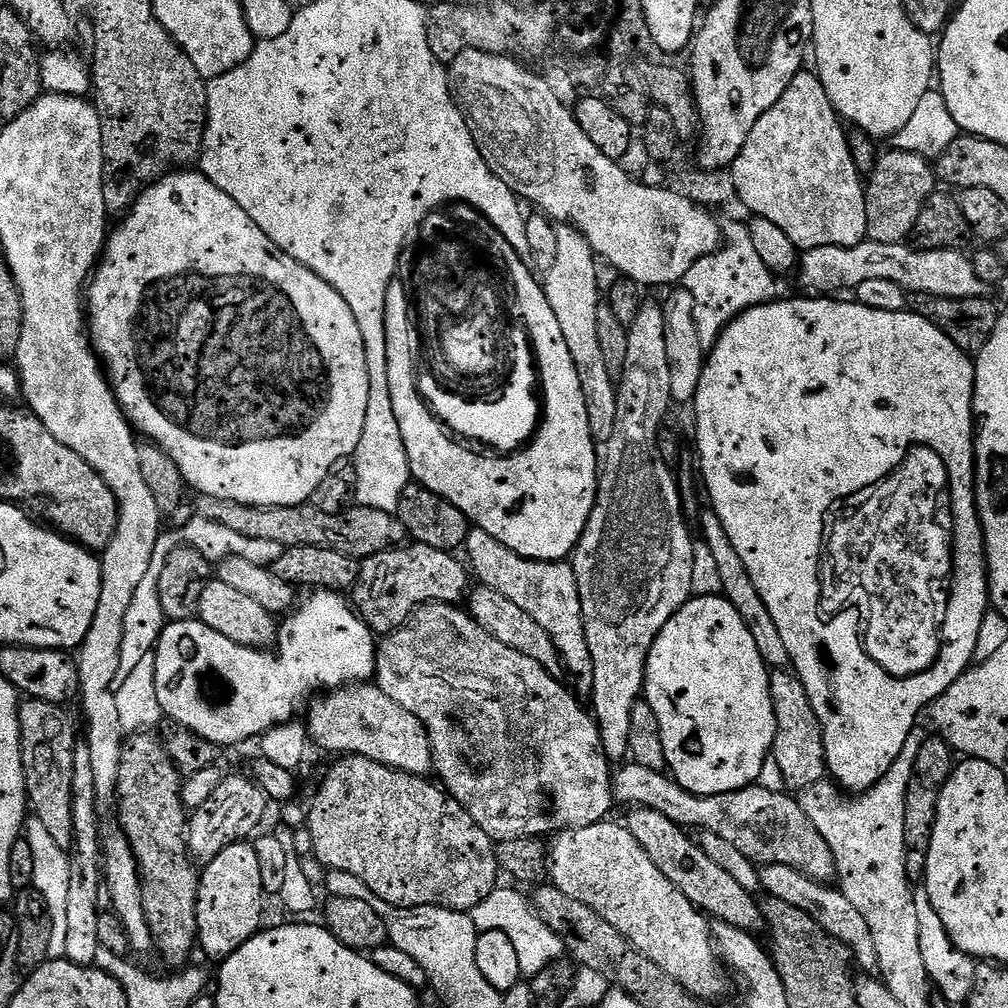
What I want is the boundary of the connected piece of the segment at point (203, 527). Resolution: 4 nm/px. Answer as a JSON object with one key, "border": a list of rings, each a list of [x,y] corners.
{"border":[[[199,514],[193,515],[193,520],[188,520],[181,530],[180,536],[176,532],[165,531],[158,538],[154,546],[154,558],[150,562],[150,568],[142,577],[138,590],[134,590],[134,598],[130,601],[130,608],[126,610],[126,622],[122,626],[122,648],[118,654],[117,681],[125,680],[127,676],[146,658],[146,654],[156,651],[156,644],[160,641],[160,635],[164,632],[164,611],[162,602],[158,602],[158,578],[162,574],[162,566],[166,558],[175,548],[181,547],[182,541],[187,547],[206,550],[209,561],[219,562],[230,558],[246,558],[246,562],[254,562],[254,566],[271,568],[278,558],[282,558],[284,547],[278,542],[269,542],[263,538],[246,538],[246,534],[238,534],[235,530],[214,522],[210,518]]]}

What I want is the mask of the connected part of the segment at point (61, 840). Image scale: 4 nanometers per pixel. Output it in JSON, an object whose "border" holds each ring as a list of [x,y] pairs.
{"border":[[[25,699],[20,706],[20,757],[31,815],[66,850],[72,846],[72,775],[76,769],[76,732],[58,704]]]}

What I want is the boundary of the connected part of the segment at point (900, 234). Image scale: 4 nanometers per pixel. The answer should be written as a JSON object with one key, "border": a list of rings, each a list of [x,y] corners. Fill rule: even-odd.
{"border":[[[888,150],[881,155],[871,172],[866,176],[866,187],[864,197],[866,198],[866,230],[868,239],[874,242],[886,242],[887,244],[903,244],[909,239],[918,222],[918,214],[922,214],[922,206],[931,198],[933,192],[938,188],[938,172],[930,165],[929,157],[910,154],[909,152],[897,152]]]}

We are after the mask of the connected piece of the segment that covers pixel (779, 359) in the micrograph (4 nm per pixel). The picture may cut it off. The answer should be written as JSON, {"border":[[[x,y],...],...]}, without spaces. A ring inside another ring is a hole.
{"border":[[[777,298],[770,304],[748,308],[738,318],[734,318],[724,327],[724,332],[716,340],[716,345],[706,356],[702,382],[698,382],[698,394],[694,401],[696,408],[696,448],[700,451],[698,472],[702,477],[706,496],[712,499],[711,511],[718,514],[722,526],[726,526],[726,534],[730,534],[730,542],[734,542],[734,550],[738,550],[738,558],[742,558],[746,566],[746,574],[758,586],[758,594],[762,594],[762,602],[770,602],[778,596],[804,596],[807,586],[807,558],[818,551],[819,528],[822,526],[822,515],[830,509],[831,501],[837,494],[851,492],[853,486],[867,484],[885,469],[898,454],[902,454],[902,446],[921,440],[923,444],[938,446],[940,456],[947,461],[952,479],[948,481],[946,493],[946,508],[952,511],[950,537],[952,541],[952,579],[948,593],[948,609],[946,622],[942,626],[940,639],[942,647],[940,656],[925,672],[913,676],[897,676],[882,670],[884,664],[876,660],[875,653],[868,647],[868,592],[864,588],[836,588],[836,580],[844,580],[840,572],[824,572],[824,564],[816,564],[820,572],[815,572],[816,580],[824,576],[824,580],[832,580],[832,584],[824,584],[824,588],[816,588],[816,620],[824,624],[824,628],[832,628],[830,636],[820,640],[820,652],[804,652],[804,650],[789,650],[792,659],[791,667],[800,677],[802,686],[806,686],[806,694],[810,698],[810,706],[814,706],[814,714],[818,714],[818,722],[824,735],[824,749],[828,763],[827,775],[845,793],[859,794],[873,788],[888,771],[890,766],[902,754],[902,746],[906,746],[906,738],[910,738],[910,730],[917,727],[920,711],[927,709],[945,692],[961,674],[968,671],[973,663],[978,634],[982,627],[983,616],[990,609],[988,599],[988,559],[984,556],[984,531],[980,525],[980,515],[976,509],[976,437],[974,435],[974,413],[972,410],[972,395],[976,393],[976,365],[973,357],[967,352],[958,350],[938,326],[926,322],[926,318],[917,316],[911,310],[903,312],[887,312],[886,310],[870,310],[870,306],[862,306],[848,298],[808,298],[812,300],[783,300]]]}

